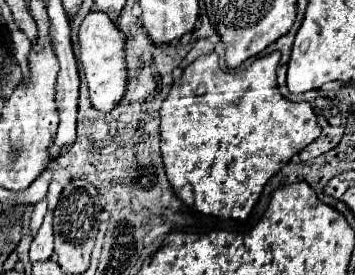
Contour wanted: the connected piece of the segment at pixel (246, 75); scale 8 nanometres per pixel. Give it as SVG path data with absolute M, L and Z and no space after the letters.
M211 52L191 62L183 70L181 78L173 82L169 96L163 100L159 114L165 172L175 194L197 212L219 218L247 220L267 180L321 134L317 114L309 102L289 102L281 96L275 78L279 60L281 52L271 52L257 58L249 68L229 74L219 68L217 54Z

